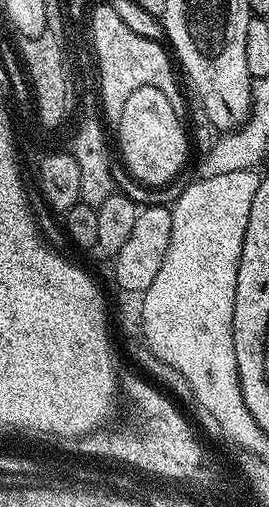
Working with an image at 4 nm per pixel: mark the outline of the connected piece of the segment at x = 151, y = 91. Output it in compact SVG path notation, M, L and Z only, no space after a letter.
M137 88L137 92L133 92L130 96L122 99L119 110L119 150L117 146L117 154L123 157L123 162L127 165L127 170L139 182L144 182L147 186L163 186L166 182L171 182L183 170L183 165L187 162L187 134L183 131L184 119L177 113L173 112L173 104L169 104L169 96L165 96L165 92L161 92L157 88Z

